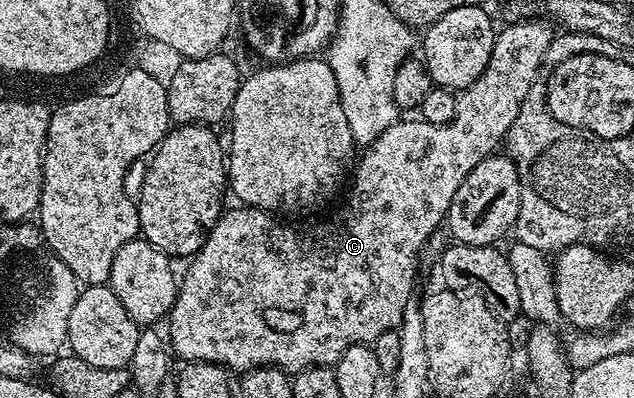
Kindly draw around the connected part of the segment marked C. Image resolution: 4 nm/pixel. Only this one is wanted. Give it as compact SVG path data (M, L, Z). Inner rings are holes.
M516 20L510 26L500 27L499 33L494 37L493 47L491 48L491 60L488 68L471 84L466 90L460 91L457 99L457 115L451 124L436 126L427 124L420 120L405 122L398 120L387 128L387 132L380 134L371 145L364 147L365 154L356 159L355 165L351 170L351 181L348 183L349 195L345 198L345 203L334 212L333 218L326 222L321 222L318 226L313 226L310 230L296 230L293 226L284 226L280 222L280 217L274 216L268 210L256 210L253 206L244 204L238 205L238 210L226 209L221 218L211 228L207 240L201 245L201 251L193 255L189 266L179 278L177 288L177 299L169 310L167 323L167 341L172 353L183 358L186 363L190 362L214 362L230 371L241 370L248 372L257 369L258 366L278 366L280 370L286 372L296 372L306 370L312 366L336 367L337 362L347 352L347 348L358 344L371 344L383 332L395 330L403 320L403 308L407 308L409 302L414 301L413 281L417 278L417 257L421 254L421 249L425 246L425 241L437 230L437 225L446 221L451 200L455 200L455 192L459 192L459 184L467 180L467 172L479 164L479 160L489 157L504 143L505 133L515 124L515 116L519 116L519 108L531 92L534 82L538 81L537 74L545 62L547 48L553 42L555 30L548 21L537 22L538 20Z

